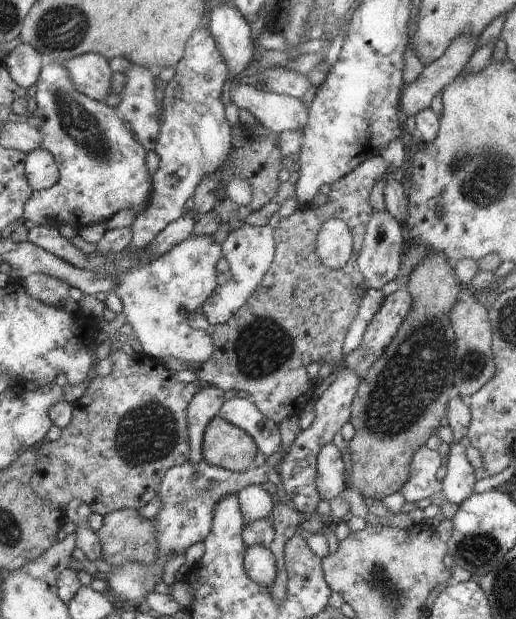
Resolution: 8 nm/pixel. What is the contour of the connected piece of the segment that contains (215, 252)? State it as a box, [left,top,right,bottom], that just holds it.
[28,226,223,365]

